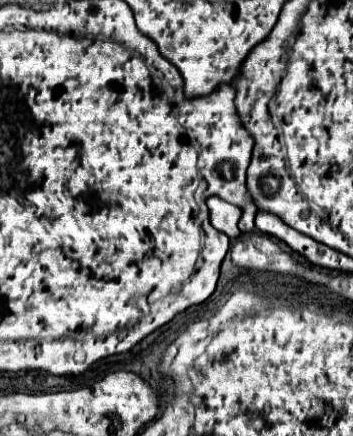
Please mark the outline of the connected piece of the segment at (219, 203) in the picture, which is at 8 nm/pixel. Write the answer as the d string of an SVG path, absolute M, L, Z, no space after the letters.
M211 196L207 200L209 206L210 221L217 230L225 232L231 240L239 238L241 232L237 228L239 220L241 220L241 208L237 208L235 204L229 204L217 196Z

